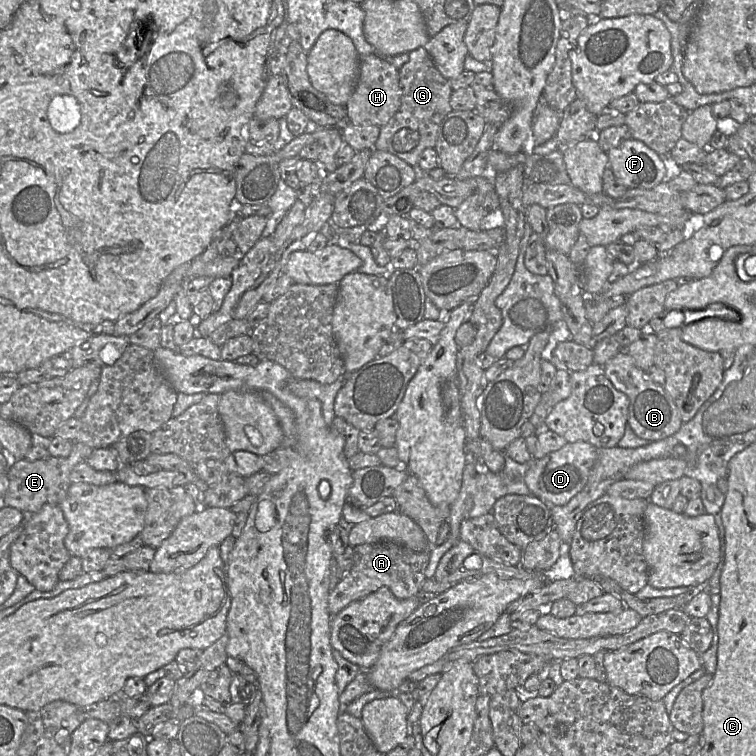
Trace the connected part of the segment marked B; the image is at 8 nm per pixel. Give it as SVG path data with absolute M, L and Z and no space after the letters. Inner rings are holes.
M620 351L603 367L614 387L628 396L628 425L638 437L654 442L667 438L680 429L683 422L670 395L663 386L654 383L647 373L636 365L627 351Z

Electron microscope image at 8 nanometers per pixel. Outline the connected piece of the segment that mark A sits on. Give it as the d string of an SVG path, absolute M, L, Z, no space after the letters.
M394 542L357 545L354 547L350 573L328 594L328 611L331 618L350 603L366 597L381 587L388 587L398 599L417 596L426 579L425 570L429 560L430 551L415 552Z

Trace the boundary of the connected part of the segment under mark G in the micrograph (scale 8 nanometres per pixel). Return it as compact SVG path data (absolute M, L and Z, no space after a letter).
M424 47L409 52L409 60L399 69L399 83L402 89L401 105L391 119L380 127L374 149L389 152L417 168L422 151L436 145L439 125L452 110L450 97L453 90Z

